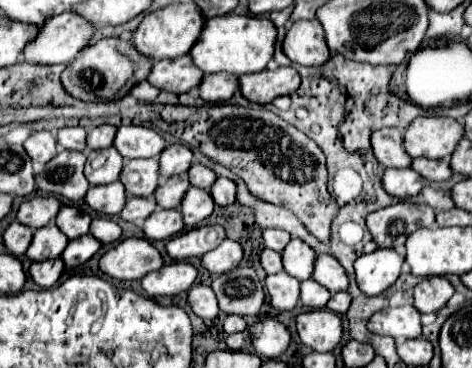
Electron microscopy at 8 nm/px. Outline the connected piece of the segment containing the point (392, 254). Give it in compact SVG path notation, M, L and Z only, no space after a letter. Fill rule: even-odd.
M375 249L369 255L361 255L353 265L357 287L369 297L381 295L401 275L403 261L403 255L395 249Z

